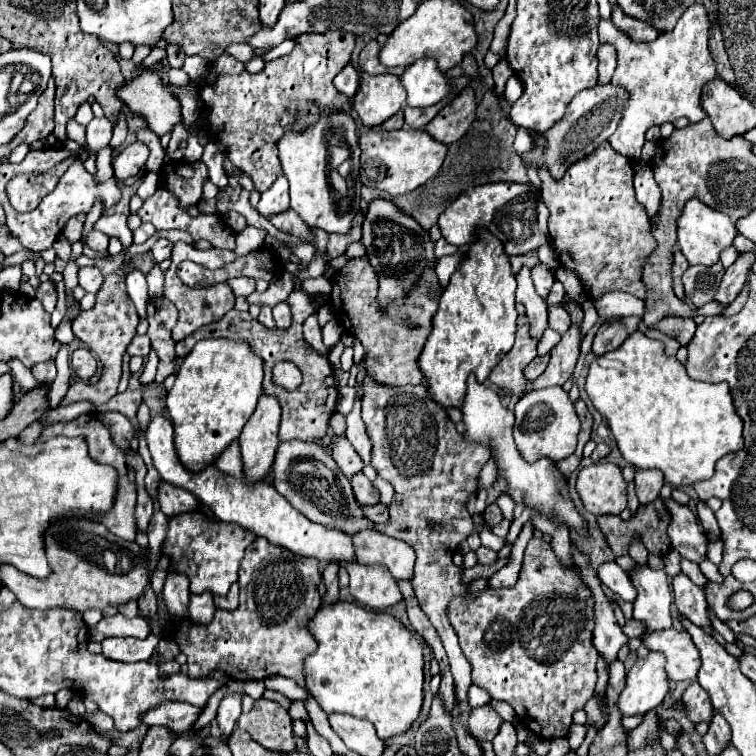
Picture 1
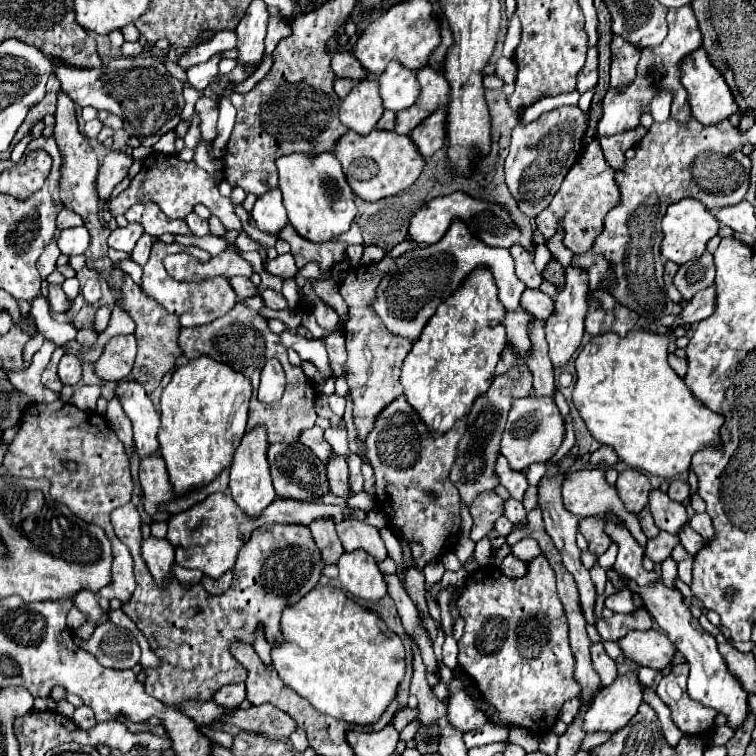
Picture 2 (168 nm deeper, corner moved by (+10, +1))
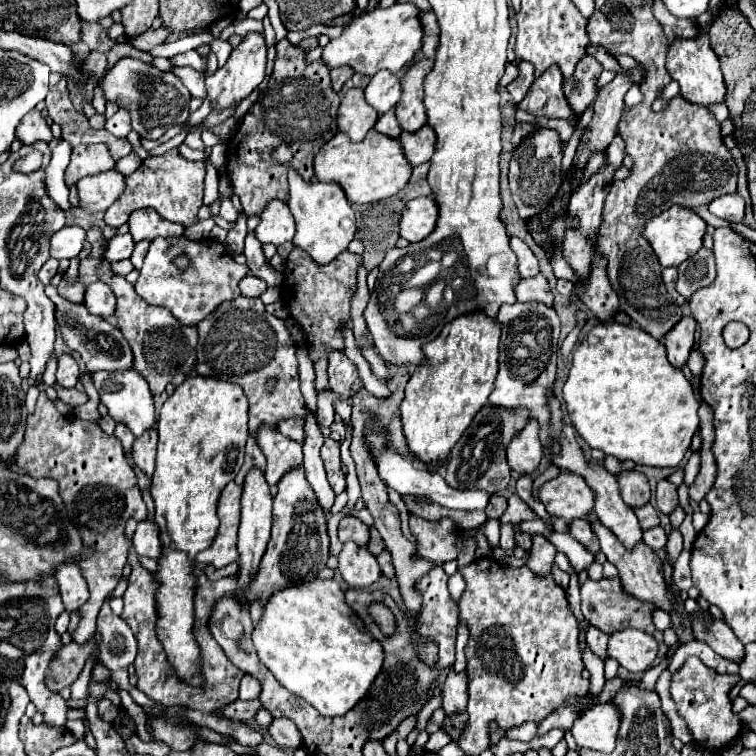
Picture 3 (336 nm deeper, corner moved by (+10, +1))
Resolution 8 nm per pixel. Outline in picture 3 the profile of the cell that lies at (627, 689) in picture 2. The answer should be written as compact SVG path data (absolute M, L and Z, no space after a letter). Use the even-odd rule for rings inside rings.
M613 701L599 703L585 709L573 723L573 737L577 747L595 749L601 753L611 753L615 749L617 729L621 727L621 711Z

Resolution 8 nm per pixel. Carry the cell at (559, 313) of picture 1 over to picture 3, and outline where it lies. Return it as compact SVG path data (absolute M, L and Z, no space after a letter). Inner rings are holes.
M541 273L535 277L529 277L529 279L521 279L521 283L515 287L515 295L517 295L519 303L537 301L547 307L553 305L553 293L547 285L547 279Z

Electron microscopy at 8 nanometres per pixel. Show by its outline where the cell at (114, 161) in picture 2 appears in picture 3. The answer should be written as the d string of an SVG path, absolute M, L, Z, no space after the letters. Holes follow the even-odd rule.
M117 169L83 177L77 183L81 207L91 213L107 211L115 203L115 199L123 193L123 189L125 189L125 175L119 173Z

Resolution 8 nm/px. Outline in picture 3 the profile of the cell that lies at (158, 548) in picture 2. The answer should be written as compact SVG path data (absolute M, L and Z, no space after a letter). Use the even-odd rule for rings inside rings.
M141 521L137 525L137 529L135 529L133 545L135 545L135 551L141 557L159 559L159 553L163 553L163 545L159 541L159 529L157 529L157 525L149 523L149 521Z

